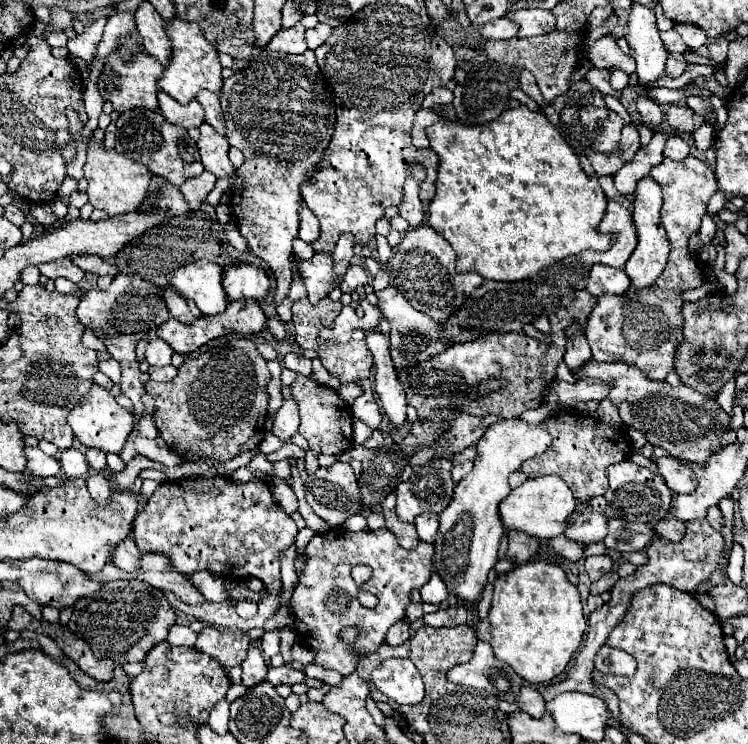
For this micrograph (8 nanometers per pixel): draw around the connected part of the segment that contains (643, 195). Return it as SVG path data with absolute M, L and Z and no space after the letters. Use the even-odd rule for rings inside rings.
M645 176L643 180L639 180L637 190L633 194L633 224L637 228L637 248L625 264L625 272L631 278L629 292L653 284L665 268L665 262L669 256L669 240L667 240L665 228L661 226L661 216L659 216L661 204L663 204L663 196L661 196L659 184L655 184L651 176Z

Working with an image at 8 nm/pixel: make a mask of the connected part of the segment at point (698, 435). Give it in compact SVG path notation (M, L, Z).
M589 360L589 364L583 364L583 368L575 370L573 376L575 380L597 378L609 382L611 390L607 398L617 406L623 424L639 430L641 434L645 434L649 444L665 448L669 456L675 458L687 458L689 462L705 464L705 460L717 450L719 438L731 422L731 418L715 398L707 398L685 384L671 386L667 382L647 380L647 376L639 372L639 368L623 362L599 364L595 360Z

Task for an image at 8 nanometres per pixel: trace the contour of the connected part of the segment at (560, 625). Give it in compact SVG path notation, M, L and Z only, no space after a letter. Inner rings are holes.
M529 560L495 580L489 616L477 624L477 638L491 644L495 656L515 668L531 684L551 682L565 670L583 642L587 620L577 586L567 580L561 566Z

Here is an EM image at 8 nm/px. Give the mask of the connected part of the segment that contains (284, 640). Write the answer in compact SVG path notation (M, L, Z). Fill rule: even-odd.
M283 626L283 628L279 628L279 632L281 632L281 654L283 654L283 658L285 658L285 664L289 664L289 660L291 660L291 654L289 654L289 650L291 650L291 646L295 644L295 632L293 632L293 628L289 628L289 626Z

